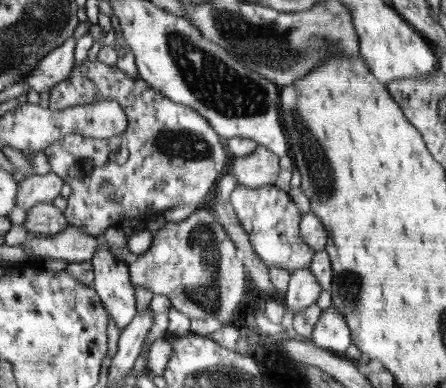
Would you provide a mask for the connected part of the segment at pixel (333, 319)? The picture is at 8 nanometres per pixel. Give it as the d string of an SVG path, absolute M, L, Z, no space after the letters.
M333 305L321 312L312 337L314 345L337 355L344 355L352 343L351 331L343 313L337 311Z

